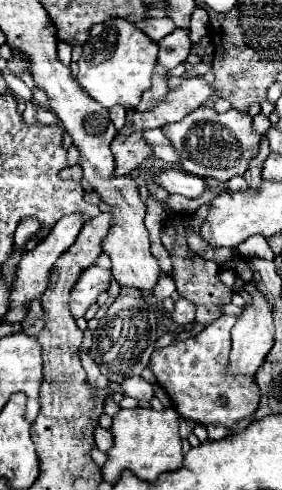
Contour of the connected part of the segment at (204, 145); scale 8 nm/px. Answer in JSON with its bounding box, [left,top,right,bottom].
[161,107,265,183]

